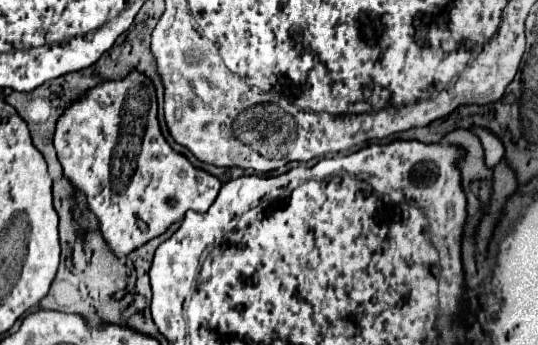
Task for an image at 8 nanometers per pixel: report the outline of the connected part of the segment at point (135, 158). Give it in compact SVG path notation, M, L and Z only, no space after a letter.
M138 72L128 74L120 82L102 82L98 88L90 90L82 102L70 106L70 110L66 110L66 114L58 120L54 148L66 178L70 178L74 186L86 194L90 208L100 220L104 240L118 256L126 256L138 246L144 246L152 238L160 236L170 224L182 220L188 210L206 212L222 186L218 178L194 168L164 140L156 118L154 86L146 80L144 74Z

